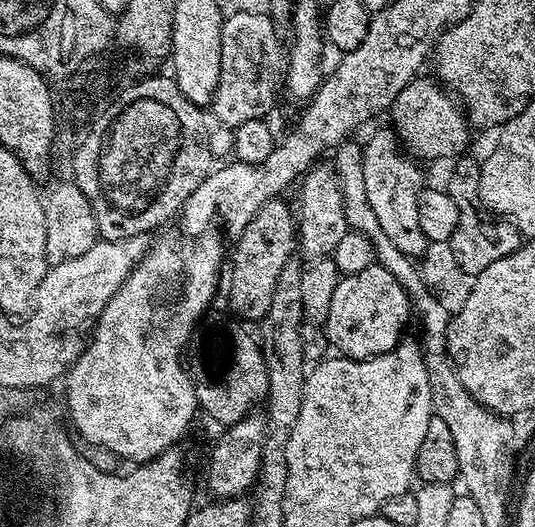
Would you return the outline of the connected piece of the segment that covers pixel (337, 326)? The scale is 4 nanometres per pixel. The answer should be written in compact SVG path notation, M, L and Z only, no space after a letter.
M373 265L362 269L362 273L340 278L330 301L330 317L326 317L324 334L343 358L373 359L382 353L390 353L390 349L405 338L404 326L408 319L410 323L409 307L408 294L398 281L394 281L394 273L386 273L384 267Z

